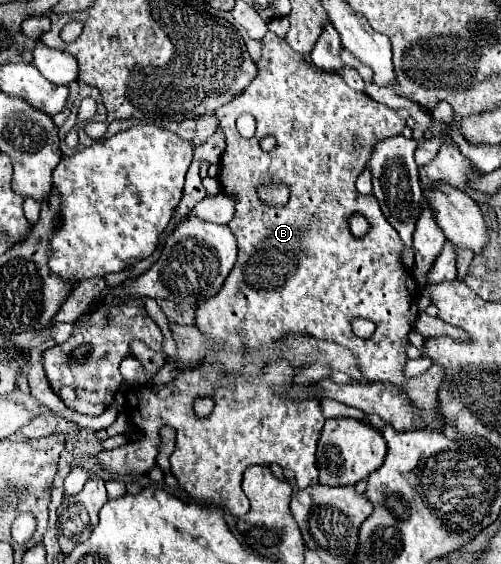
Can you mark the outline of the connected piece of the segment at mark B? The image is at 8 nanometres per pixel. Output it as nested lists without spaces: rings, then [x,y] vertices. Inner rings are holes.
[[[268,32],[262,38],[262,46],[262,58],[256,62],[256,78],[238,96],[214,112],[220,122],[218,126],[226,134],[226,150],[222,154],[222,168],[218,178],[224,192],[236,198],[236,214],[228,226],[238,242],[238,260],[222,284],[222,290],[198,308],[196,326],[212,340],[218,340],[222,350],[210,362],[178,372],[172,384],[144,386],[144,390],[142,386],[132,388],[126,394],[124,414],[144,434],[144,440],[132,440],[118,450],[104,450],[96,456],[100,466],[112,476],[146,474],[156,464],[160,428],[164,424],[172,426],[176,428],[176,448],[170,456],[170,468],[178,484],[194,500],[220,506],[234,516],[248,512],[248,500],[242,492],[242,474],[252,464],[268,466],[276,462],[282,468],[292,468],[296,472],[298,488],[318,484],[314,454],[320,430],[324,426],[320,404],[318,400],[290,402],[280,398],[274,390],[292,386],[296,368],[286,360],[262,360],[262,356],[268,354],[270,344],[282,340],[286,334],[310,334],[314,338],[330,340],[348,348],[358,358],[358,368],[366,382],[390,382],[406,392],[412,408],[416,410],[414,414],[422,420],[424,428],[438,428],[444,420],[438,408],[438,390],[444,380],[444,368],[432,366],[418,378],[408,378],[404,374],[408,360],[408,332],[414,328],[414,320],[418,316],[418,294],[412,286],[418,284],[400,262],[402,240],[384,218],[376,198],[372,194],[360,194],[354,186],[358,174],[366,168],[376,142],[402,134],[406,120],[402,120],[396,110],[374,102],[362,92],[352,90],[338,74],[314,72],[310,64],[302,56],[294,54],[286,40],[278,38],[276,34]],[[246,112],[256,118],[254,138],[244,138],[236,130],[236,118]],[[266,134],[276,138],[276,146],[270,152],[264,152],[258,146],[258,140]],[[262,184],[286,184],[290,188],[290,200],[286,206],[264,204],[256,194],[256,186]],[[352,214],[362,214],[370,222],[366,236],[354,238],[350,234],[348,220]],[[352,318],[372,320],[376,324],[372,338],[358,338],[350,326]],[[196,396],[214,398],[216,406],[208,418],[198,418],[194,414],[192,400]]]

